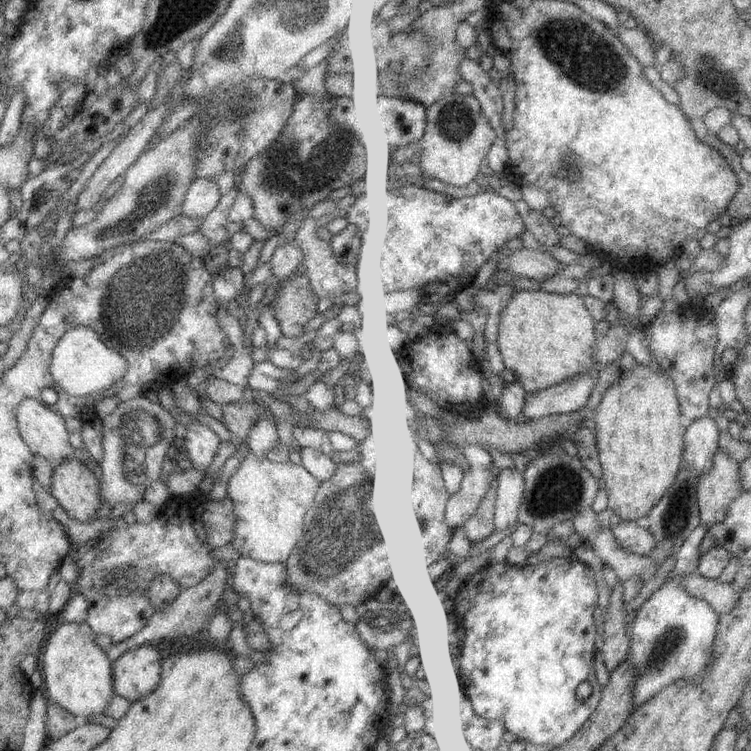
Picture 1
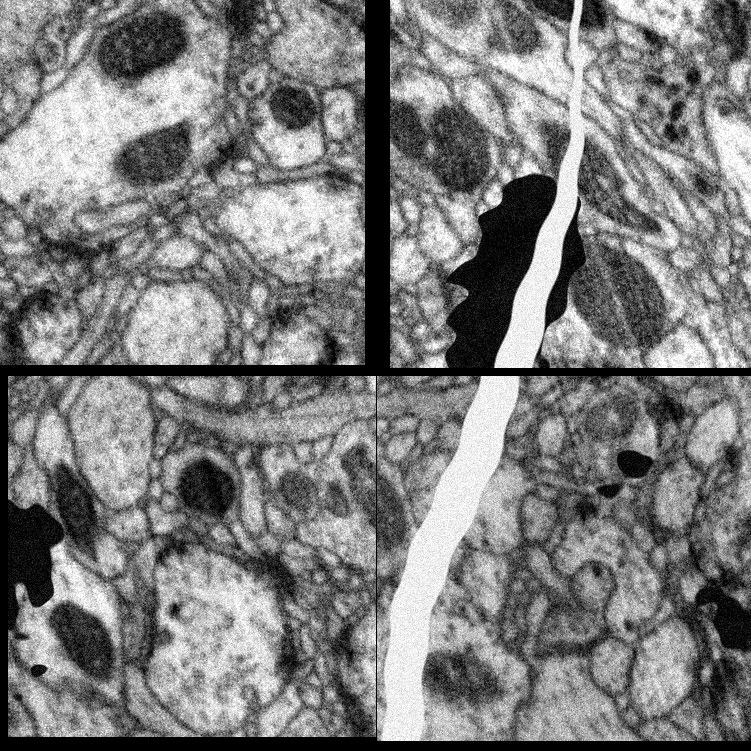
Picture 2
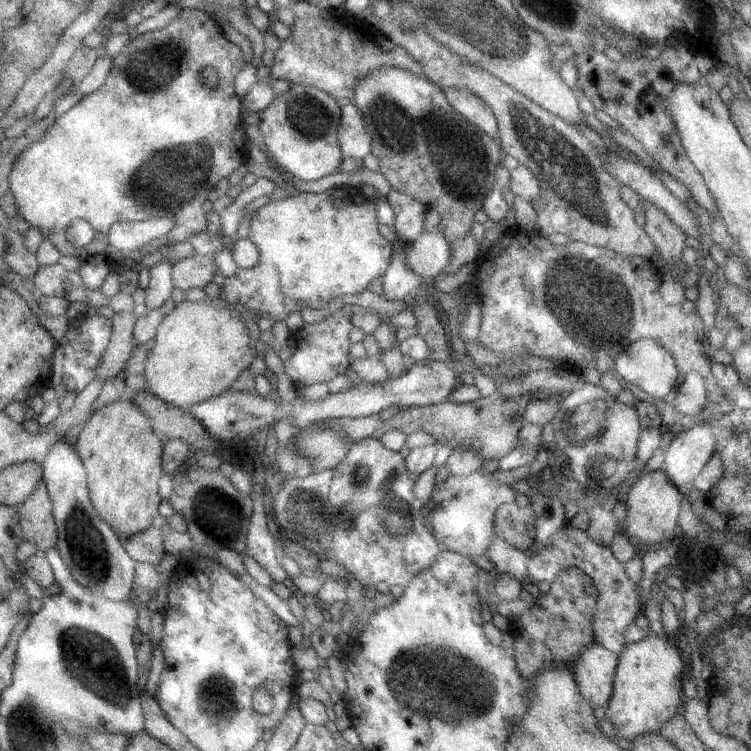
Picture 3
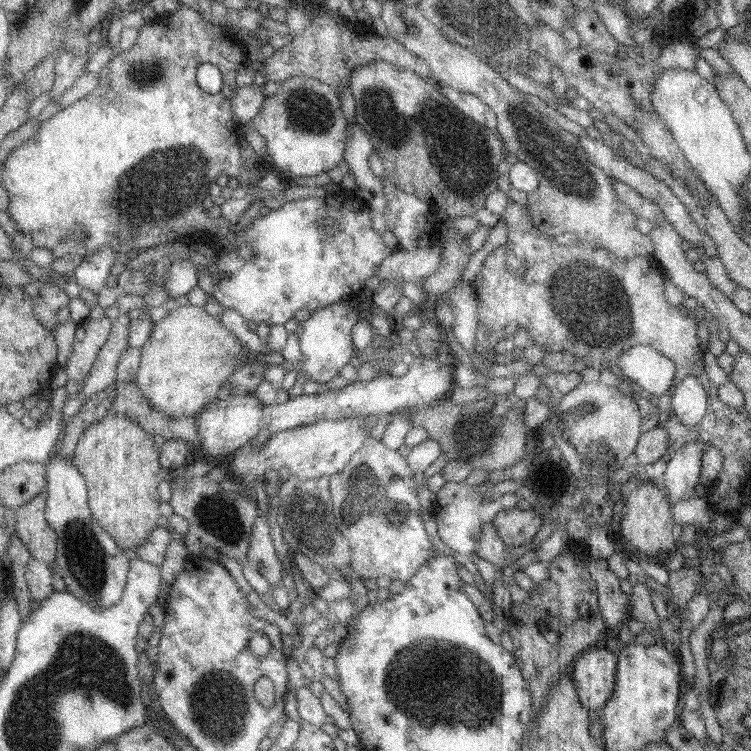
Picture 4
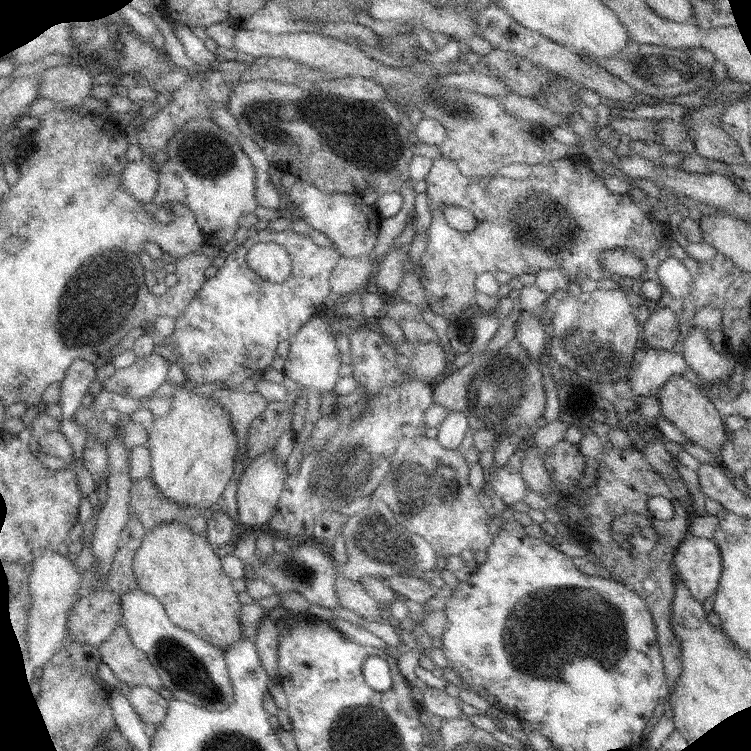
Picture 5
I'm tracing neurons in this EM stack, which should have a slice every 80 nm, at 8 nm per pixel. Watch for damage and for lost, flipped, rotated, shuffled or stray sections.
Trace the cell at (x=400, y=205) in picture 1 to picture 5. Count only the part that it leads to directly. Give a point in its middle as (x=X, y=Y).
(x=230, y=333)

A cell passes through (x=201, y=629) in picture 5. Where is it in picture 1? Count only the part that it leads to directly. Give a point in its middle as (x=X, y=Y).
(x=641, y=446)

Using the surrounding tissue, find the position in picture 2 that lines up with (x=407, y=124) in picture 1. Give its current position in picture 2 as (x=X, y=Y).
(x=337, y=114)

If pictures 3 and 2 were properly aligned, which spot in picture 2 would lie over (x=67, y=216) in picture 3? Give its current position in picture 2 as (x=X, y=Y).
(x=33, y=199)

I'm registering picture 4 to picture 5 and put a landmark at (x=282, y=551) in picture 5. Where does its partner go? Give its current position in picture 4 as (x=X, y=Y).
(x=219, y=499)

